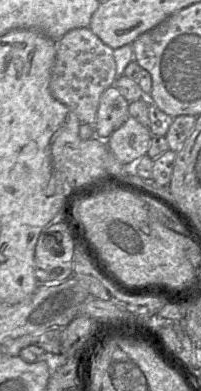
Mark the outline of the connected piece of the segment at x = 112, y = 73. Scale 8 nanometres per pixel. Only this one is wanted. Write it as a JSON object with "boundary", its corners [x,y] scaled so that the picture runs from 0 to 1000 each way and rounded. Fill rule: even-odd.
{"boundary":[[[443,69],[358,74],[279,107],[249,235],[279,256],[338,271],[398,312],[468,322],[498,248],[582,202],[562,125],[517,113]]]}

